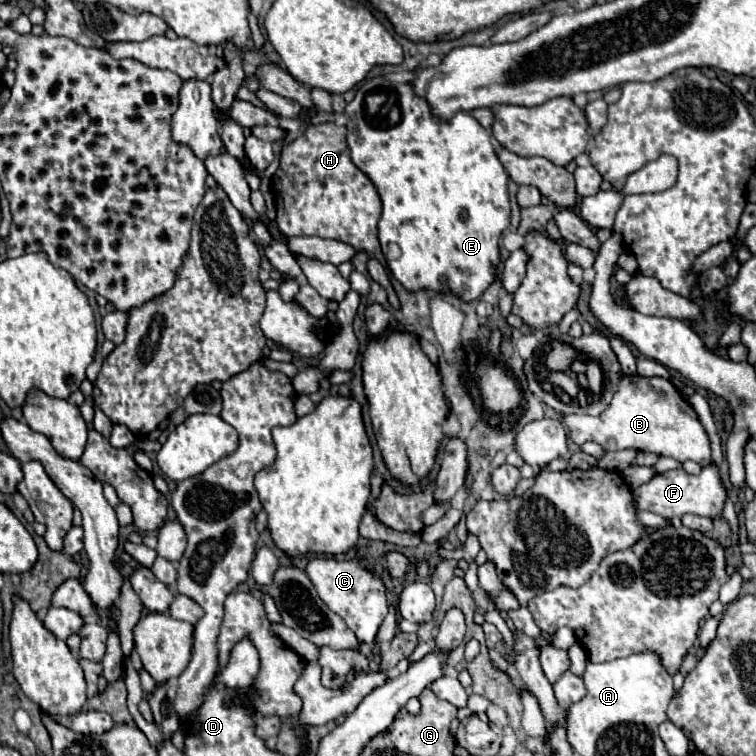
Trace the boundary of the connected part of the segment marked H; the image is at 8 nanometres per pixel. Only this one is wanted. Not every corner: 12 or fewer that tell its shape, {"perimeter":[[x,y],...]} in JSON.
{"perimeter":[[310,125],[272,175],[286,237],[374,253],[382,201],[346,127]]}

